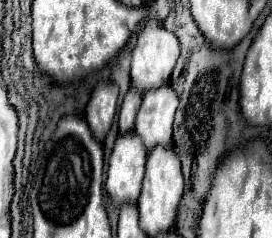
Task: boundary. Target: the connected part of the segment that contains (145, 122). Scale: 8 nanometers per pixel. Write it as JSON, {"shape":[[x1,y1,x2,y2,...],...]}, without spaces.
{"shape":[[161,85,143,93,143,103,135,119,135,133,147,149,153,149,155,145,171,145,171,127,177,103,179,99,171,85]]}

